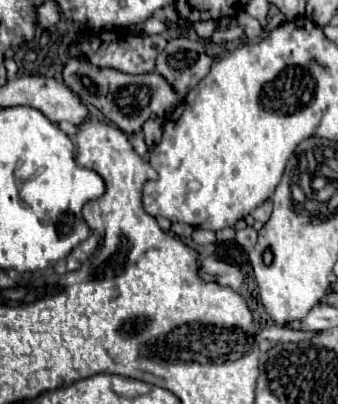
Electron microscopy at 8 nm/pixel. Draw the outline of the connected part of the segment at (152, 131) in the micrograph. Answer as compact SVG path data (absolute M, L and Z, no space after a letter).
M147 120L143 126L143 136L145 136L145 142L149 148L155 146L155 142L159 142L159 138L161 138L161 122L159 120Z

